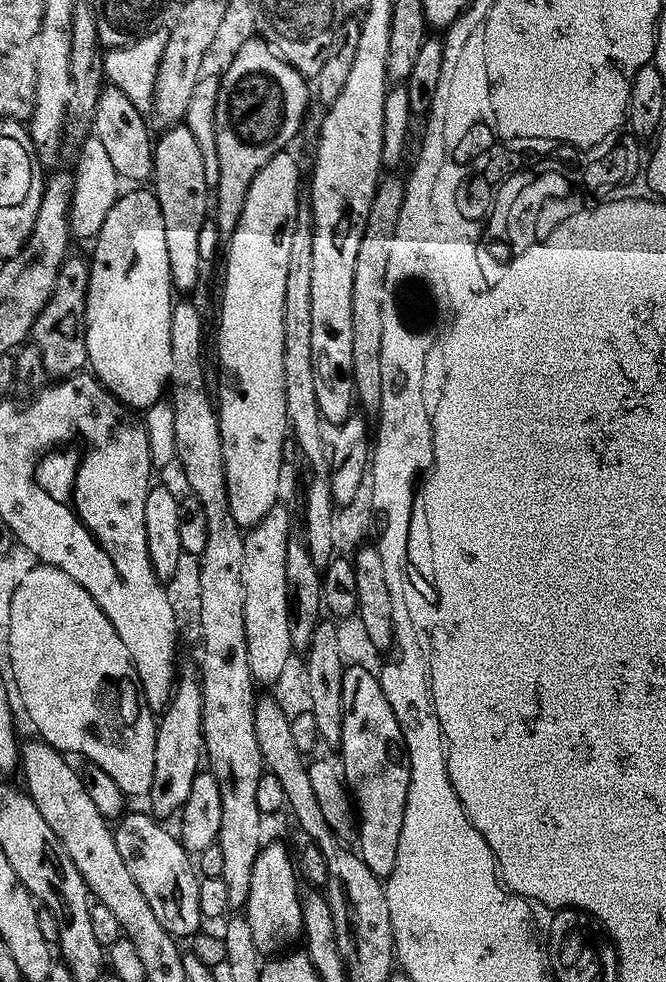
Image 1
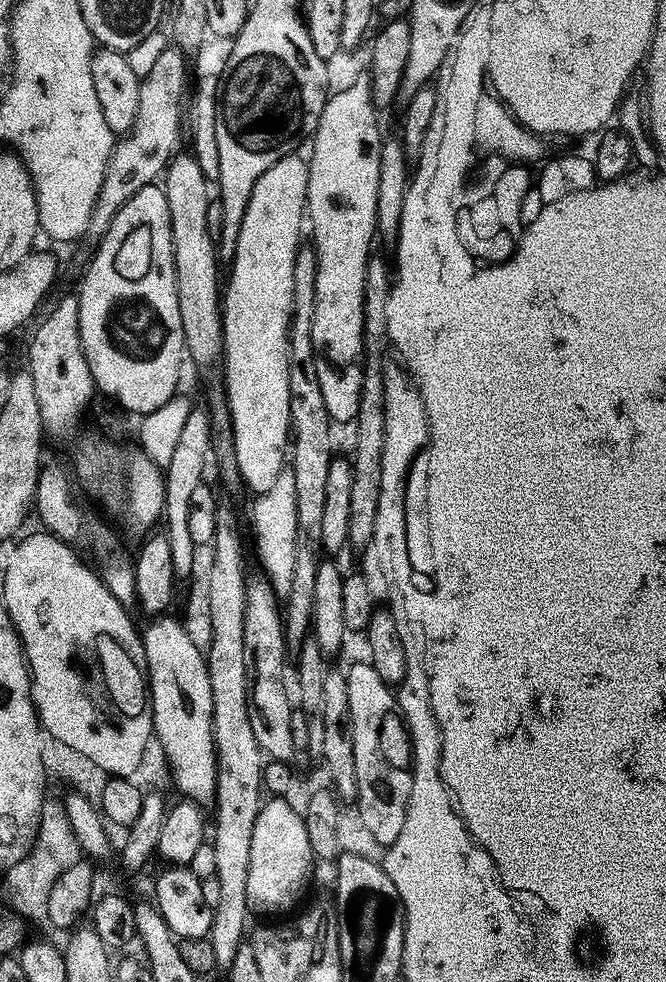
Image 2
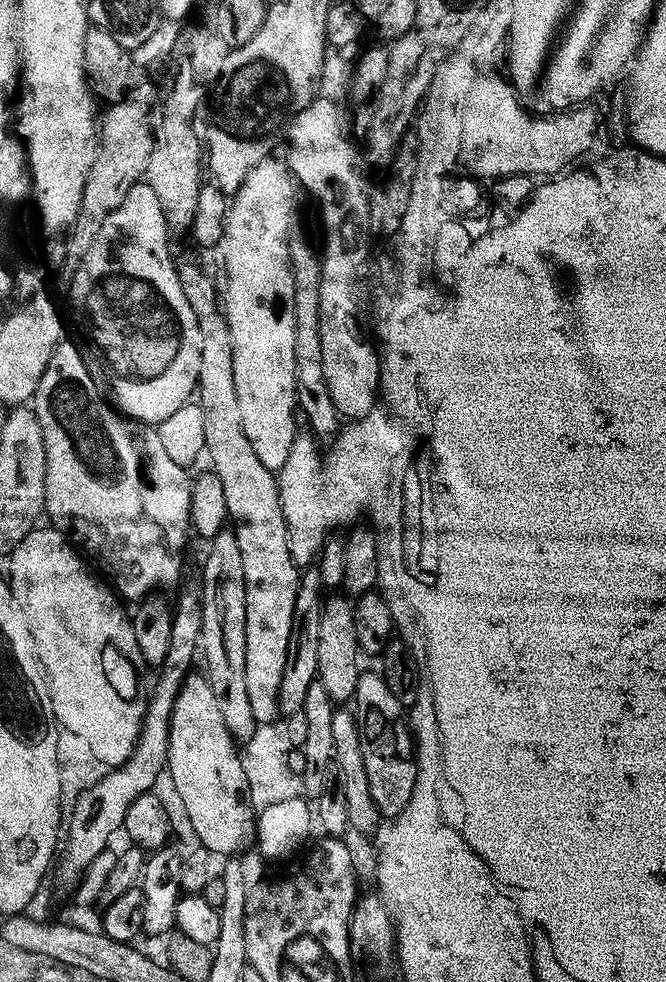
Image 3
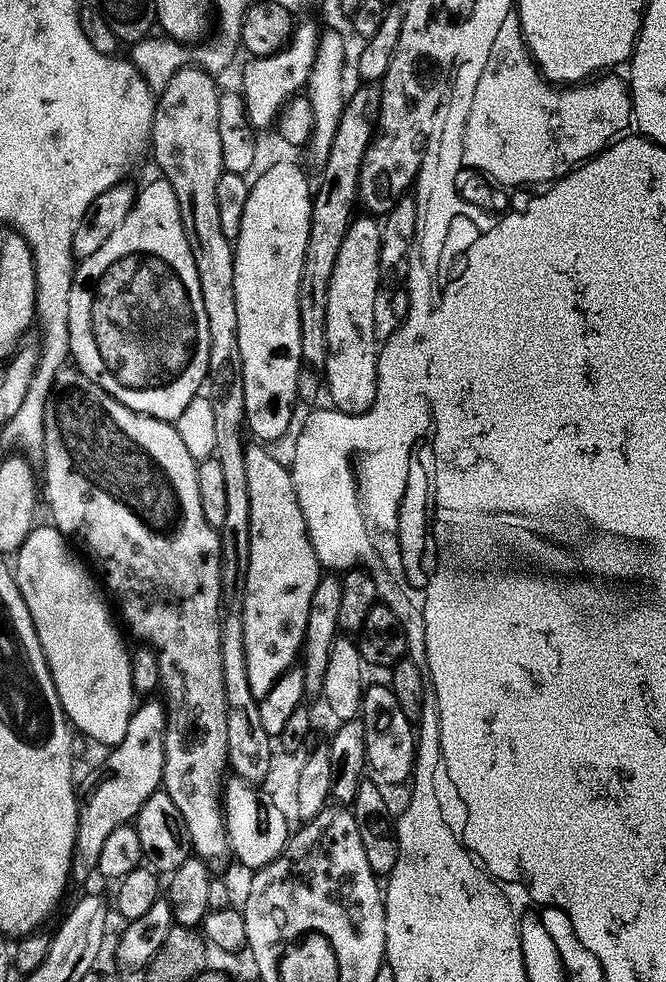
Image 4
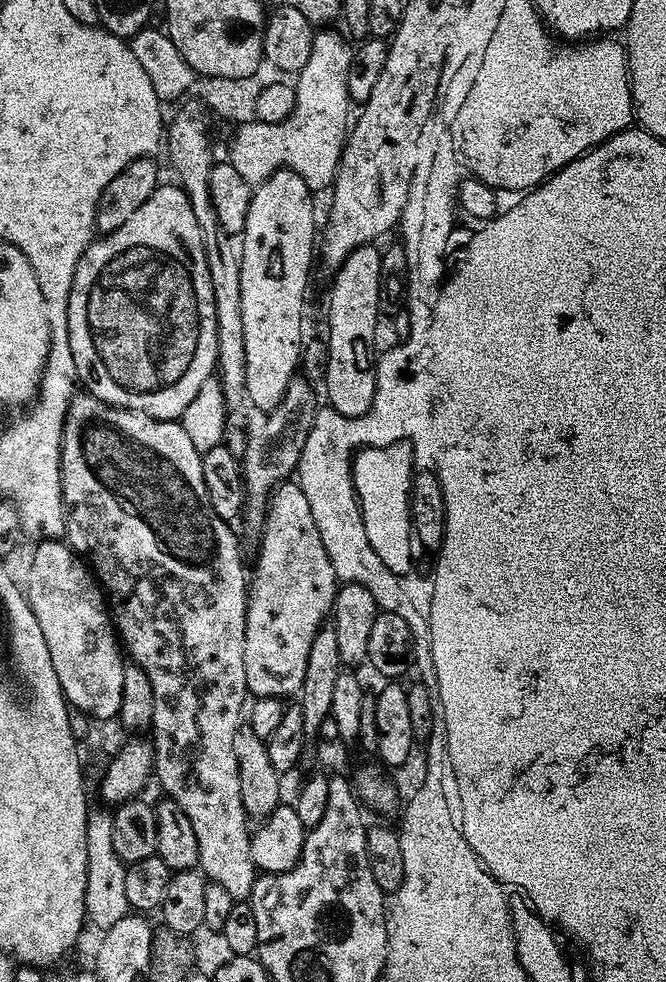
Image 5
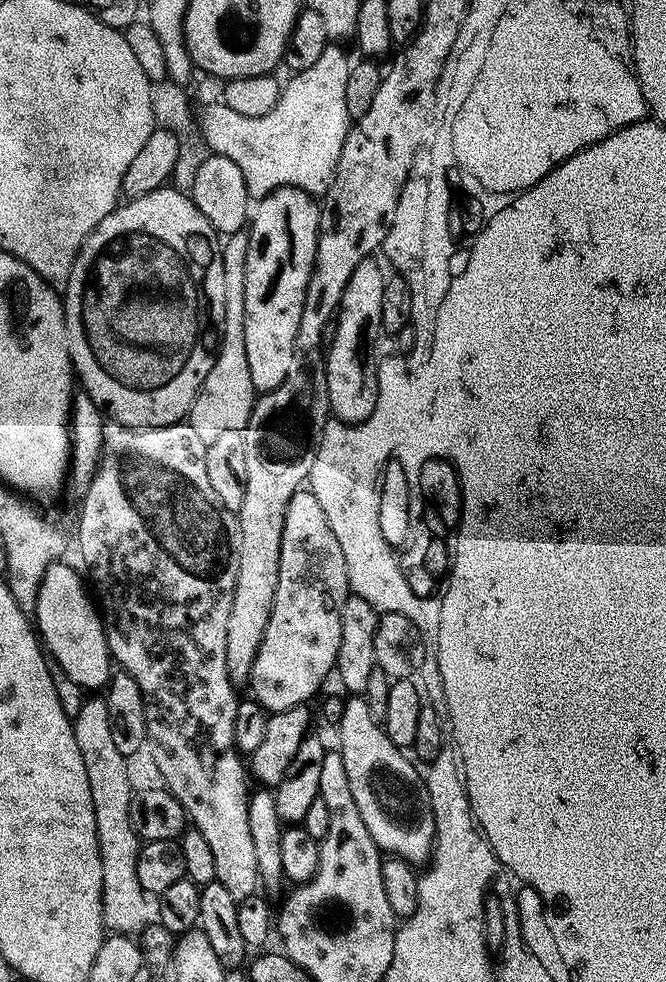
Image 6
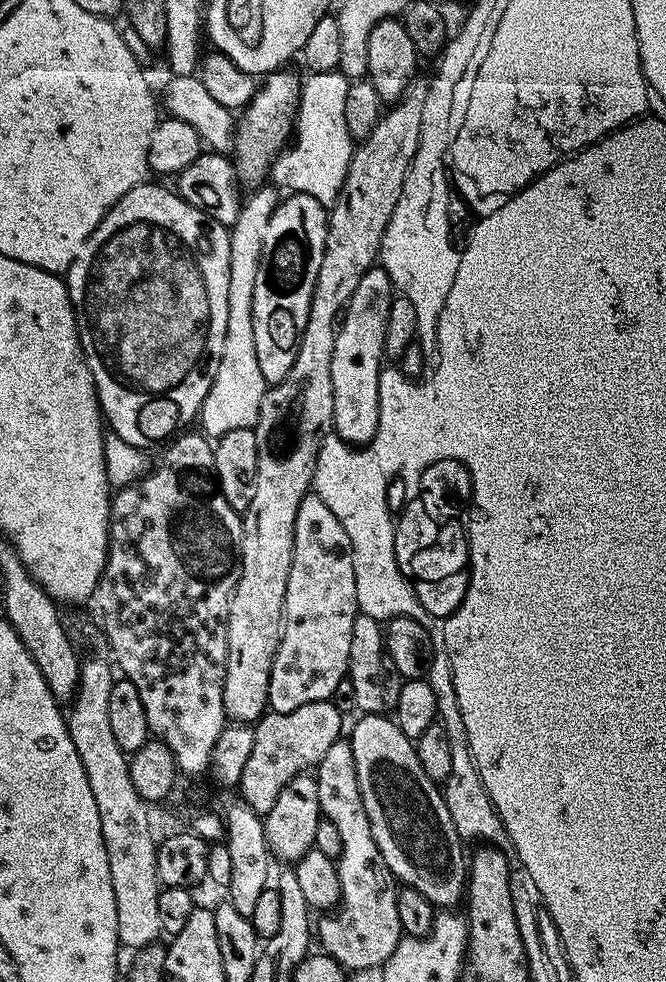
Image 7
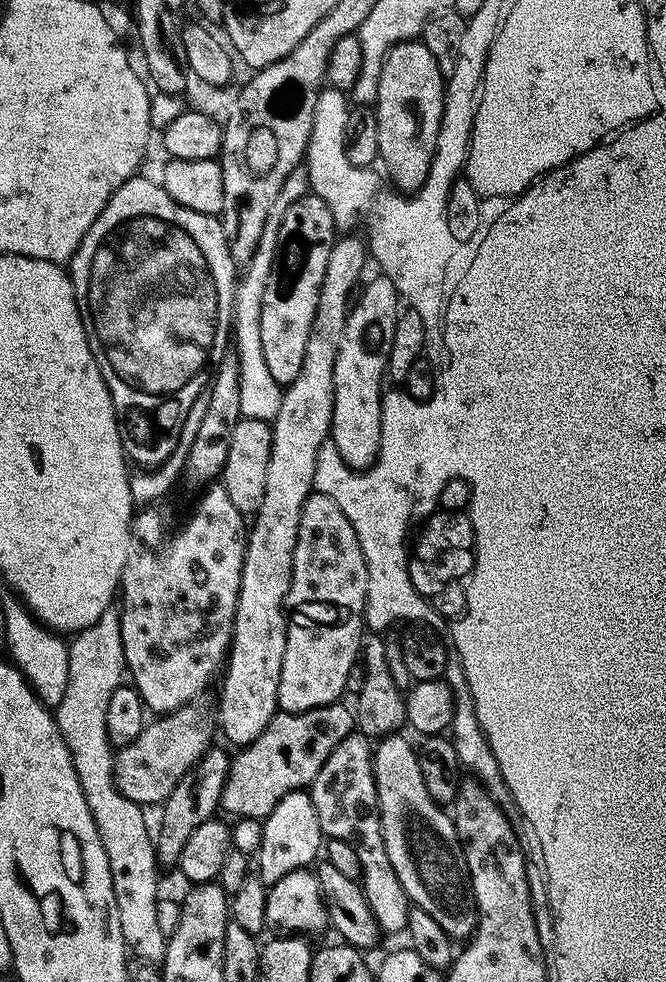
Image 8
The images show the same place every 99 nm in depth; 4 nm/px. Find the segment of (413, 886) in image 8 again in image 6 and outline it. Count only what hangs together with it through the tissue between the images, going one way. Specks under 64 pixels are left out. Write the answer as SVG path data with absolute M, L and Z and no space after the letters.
M364 698L347 701L338 735L338 751L346 762L354 802L358 802L362 818L372 823L370 838L374 838L381 853L413 866L427 865L433 859L436 846L436 818L422 776L404 757L407 756L405 749L390 742L383 724L377 722Z

